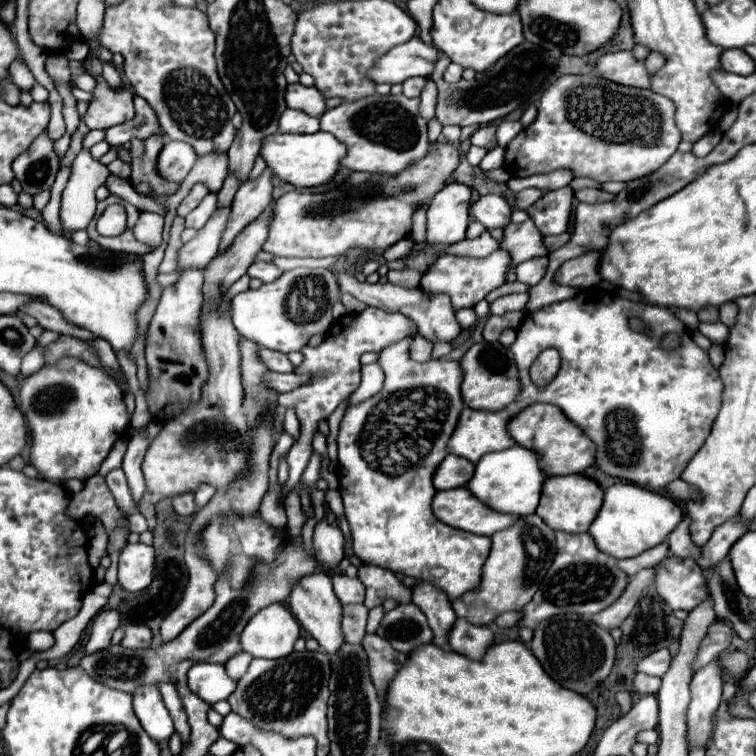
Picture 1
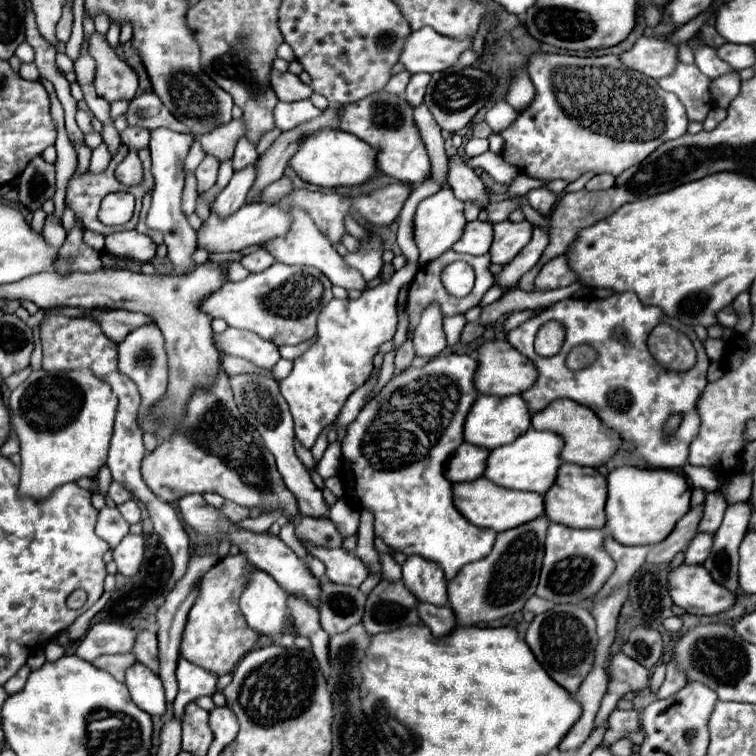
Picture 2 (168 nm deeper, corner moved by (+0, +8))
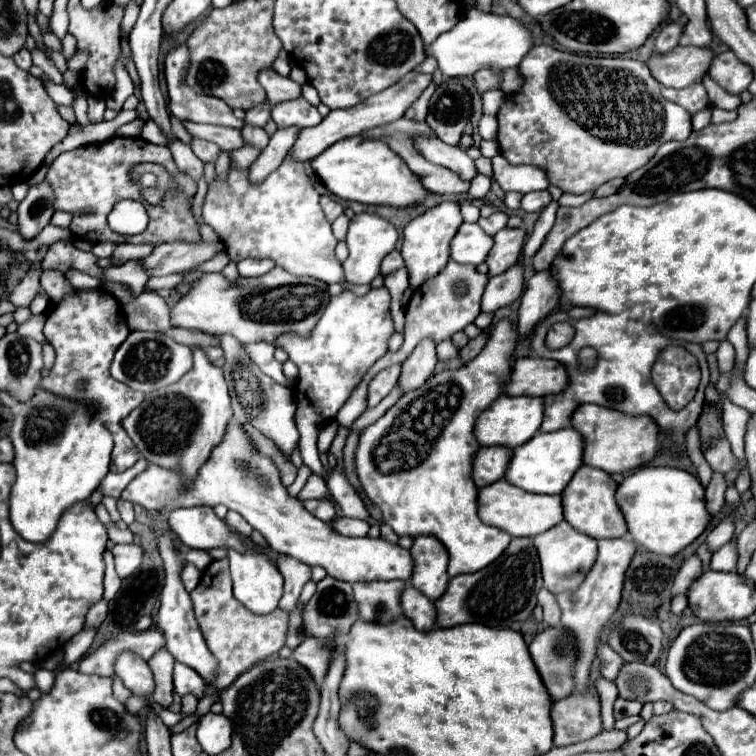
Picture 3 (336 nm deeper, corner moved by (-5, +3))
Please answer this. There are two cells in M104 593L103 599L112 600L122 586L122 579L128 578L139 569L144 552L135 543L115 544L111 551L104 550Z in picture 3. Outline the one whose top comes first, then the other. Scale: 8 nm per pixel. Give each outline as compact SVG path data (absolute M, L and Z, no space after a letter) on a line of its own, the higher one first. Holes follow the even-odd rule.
M135 543L115 544L110 552L114 559L117 575L121 579L128 578L128 576L134 574L139 569L144 556L141 546Z
M109 550L103 551L105 572L104 572L104 593L103 599L106 601L112 600L117 595L117 591L122 586L122 579L117 575L114 567L114 559Z

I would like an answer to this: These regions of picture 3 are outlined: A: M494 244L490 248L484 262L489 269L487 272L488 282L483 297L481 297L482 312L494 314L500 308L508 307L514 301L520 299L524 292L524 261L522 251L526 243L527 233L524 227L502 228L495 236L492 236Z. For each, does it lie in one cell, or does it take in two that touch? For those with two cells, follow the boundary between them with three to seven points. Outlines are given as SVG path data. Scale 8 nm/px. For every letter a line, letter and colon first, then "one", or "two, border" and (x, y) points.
A: two, border (521, 258), (502, 273), (488, 278)

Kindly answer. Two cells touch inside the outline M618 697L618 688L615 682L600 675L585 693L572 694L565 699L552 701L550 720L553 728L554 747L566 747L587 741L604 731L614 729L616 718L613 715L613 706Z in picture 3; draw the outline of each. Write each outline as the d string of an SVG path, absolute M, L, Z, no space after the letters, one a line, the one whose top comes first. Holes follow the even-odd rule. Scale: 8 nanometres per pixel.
M602 675L593 682L596 692L600 696L600 714L604 731L614 729L616 718L613 715L613 706L615 700L619 697L618 688L614 681L605 679Z
M596 687L552 701L550 720L554 747L566 747L587 741L604 732L600 714L600 696Z

